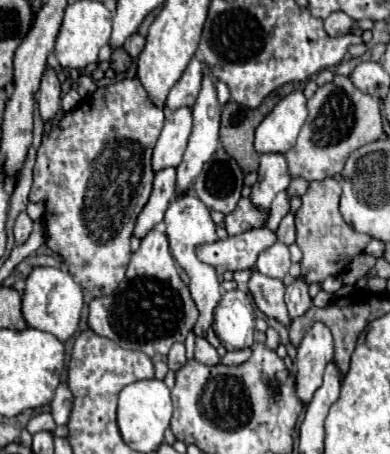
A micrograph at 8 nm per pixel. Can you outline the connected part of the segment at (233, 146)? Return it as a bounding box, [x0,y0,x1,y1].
[220,93,280,173]

